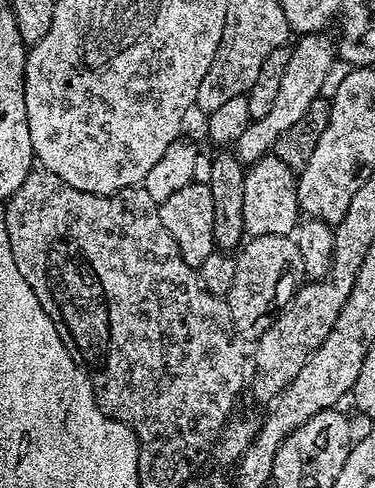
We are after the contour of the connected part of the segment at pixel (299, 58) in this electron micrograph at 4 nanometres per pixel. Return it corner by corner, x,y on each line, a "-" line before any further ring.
316,33
314,35
299,35
297,41
299,41
299,44
294,44
294,46
291,47
291,56
289,57
289,65
285,65
285,73
281,73
281,85
277,89
277,97
273,101
273,109
269,109
269,113
265,113
265,117
261,117
260,119
252,119
251,124
247,126
245,129
245,133
241,133
241,137
237,142
233,144
233,151
234,154
238,155
239,159
244,163
244,165
250,165
253,163
256,163
259,159
263,158
264,155
268,154
274,148
275,142
277,141
277,137
281,137
281,133
285,133
285,129
290,129
291,126
294,125
295,122
301,121
301,116
305,114
305,109
309,109
309,105
313,105
313,101
317,98
320,98
324,94
323,92
323,86
327,83
327,78
331,75
331,66
334,65
334,63
337,63
337,47
334,42
331,43
329,40
327,40
328,36
323,33

